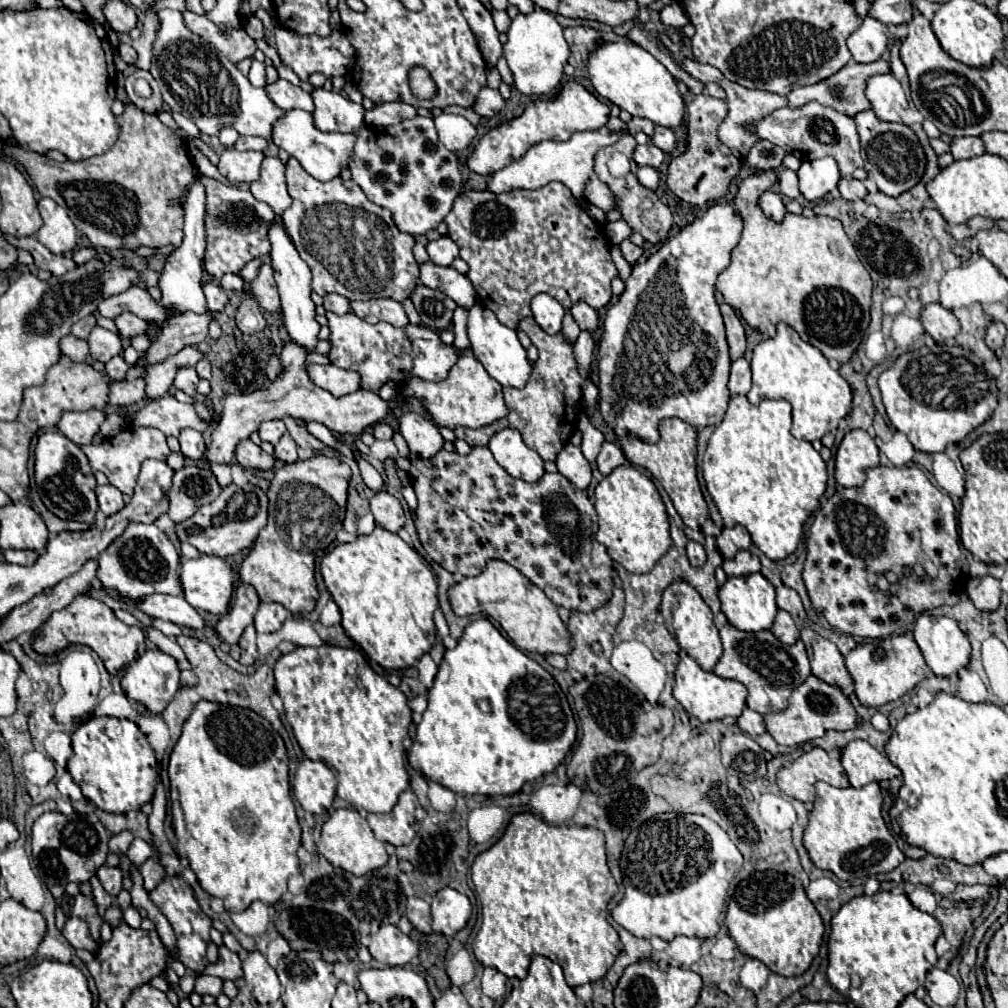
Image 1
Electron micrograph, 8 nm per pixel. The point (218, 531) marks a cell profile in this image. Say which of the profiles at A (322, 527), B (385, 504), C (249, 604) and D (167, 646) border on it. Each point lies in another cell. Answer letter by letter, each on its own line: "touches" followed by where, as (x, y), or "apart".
A: touches (264, 526)
B: apart
C: apart
D: apart

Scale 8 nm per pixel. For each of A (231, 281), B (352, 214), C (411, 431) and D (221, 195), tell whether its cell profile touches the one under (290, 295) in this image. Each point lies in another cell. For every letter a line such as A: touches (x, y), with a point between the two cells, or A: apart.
A: apart
B: touches (305, 262)
C: apart
D: touches (269, 239)

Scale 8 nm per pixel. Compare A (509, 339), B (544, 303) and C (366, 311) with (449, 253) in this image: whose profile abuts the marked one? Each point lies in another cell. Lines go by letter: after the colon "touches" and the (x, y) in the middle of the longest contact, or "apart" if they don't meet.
A: apart
B: apart
C: apart

